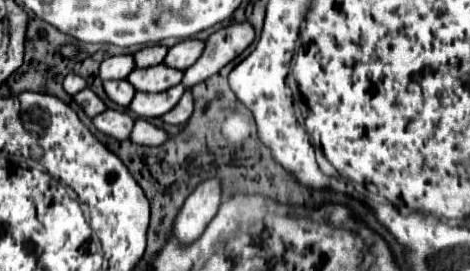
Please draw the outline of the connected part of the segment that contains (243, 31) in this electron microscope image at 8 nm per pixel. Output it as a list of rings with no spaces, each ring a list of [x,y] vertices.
[[[233,23],[229,27],[219,29],[205,41],[205,49],[201,57],[183,73],[183,87],[189,89],[211,75],[215,75],[229,61],[239,57],[255,39],[255,31],[249,23]]]

